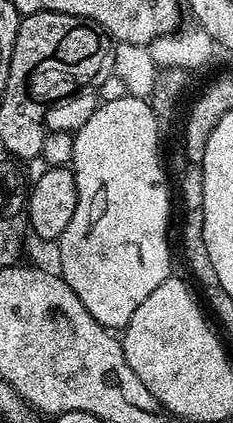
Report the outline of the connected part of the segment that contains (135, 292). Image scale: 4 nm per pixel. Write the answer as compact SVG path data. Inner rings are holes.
M114 95L110 99L111 101L103 100L98 109L92 113L92 117L73 134L75 150L72 151L71 162L78 198L76 199L76 209L72 211L72 219L68 219L68 227L64 227L64 231L58 236L57 243L63 268L61 277L68 283L68 287L72 287L72 291L76 291L76 299L80 299L80 303L84 303L84 307L90 312L92 319L99 321L104 328L111 331L122 331L132 319L132 315L136 315L136 307L140 307L140 303L144 303L144 299L148 299L148 295L152 295L152 291L156 291L156 287L160 287L160 283L164 283L167 277L171 276L170 241L166 238L166 228L170 225L170 189L166 186L166 173L162 170L162 157L158 154L160 132L151 102L145 97L129 95L124 97Z

